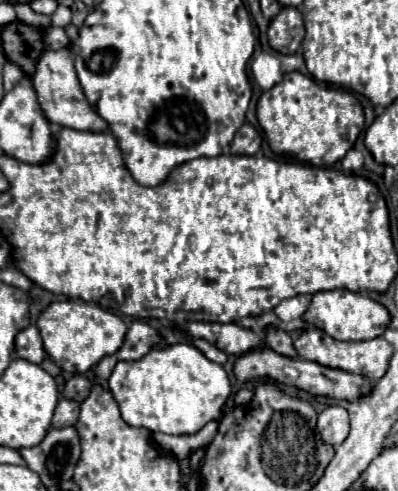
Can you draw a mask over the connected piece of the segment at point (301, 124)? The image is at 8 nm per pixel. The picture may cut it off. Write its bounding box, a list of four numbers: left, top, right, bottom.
[256,71,364,167]

